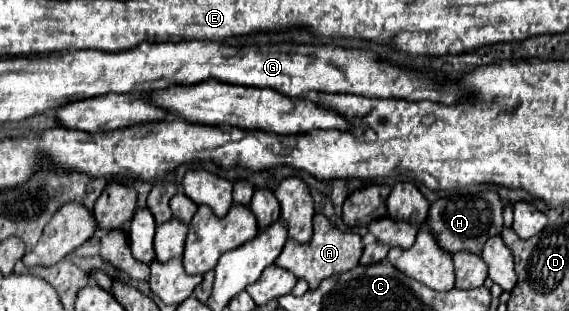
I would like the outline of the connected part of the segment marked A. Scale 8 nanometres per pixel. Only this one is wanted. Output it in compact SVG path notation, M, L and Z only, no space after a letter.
M315 214L313 228L315 228L315 234L309 242L299 244L299 242L289 238L283 252L275 260L277 266L293 272L297 278L305 278L309 282L309 288L317 288L321 280L325 280L333 274L341 274L341 272L347 272L347 270L355 268L359 258L361 258L361 252L363 252L363 242L361 242L359 234L341 232L323 214Z

